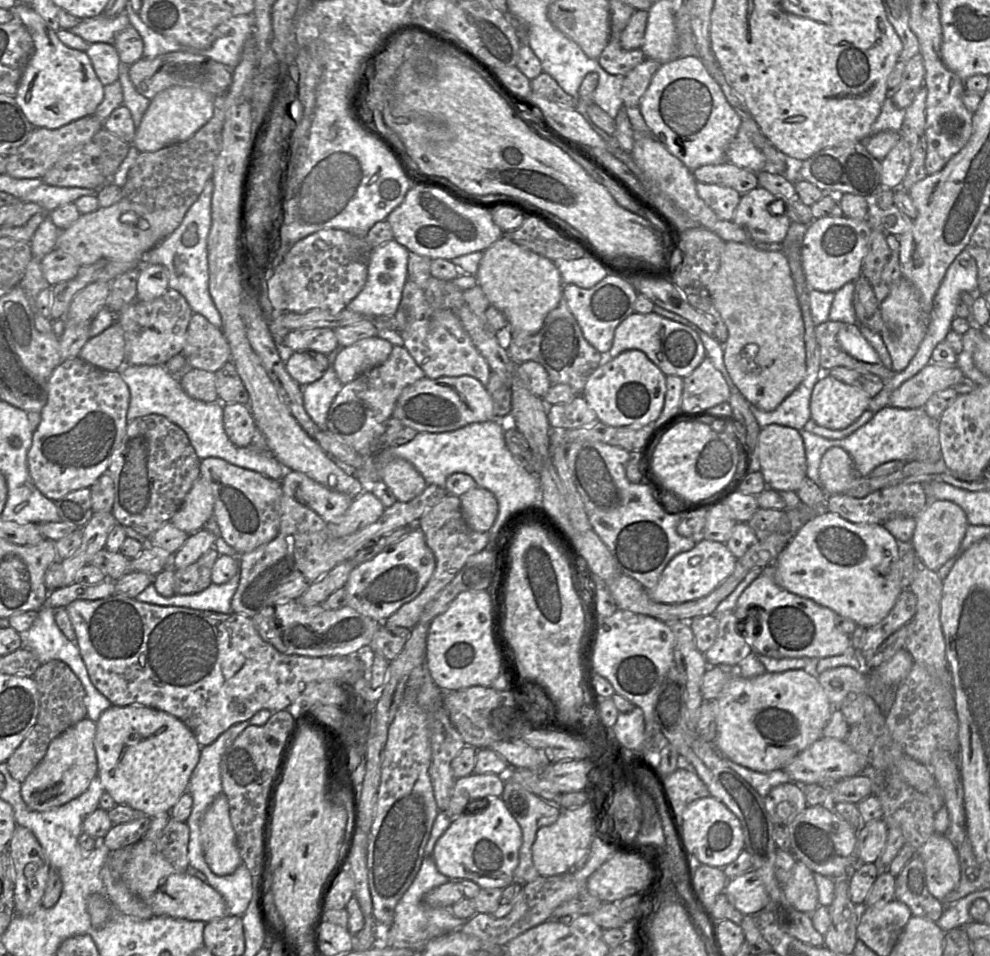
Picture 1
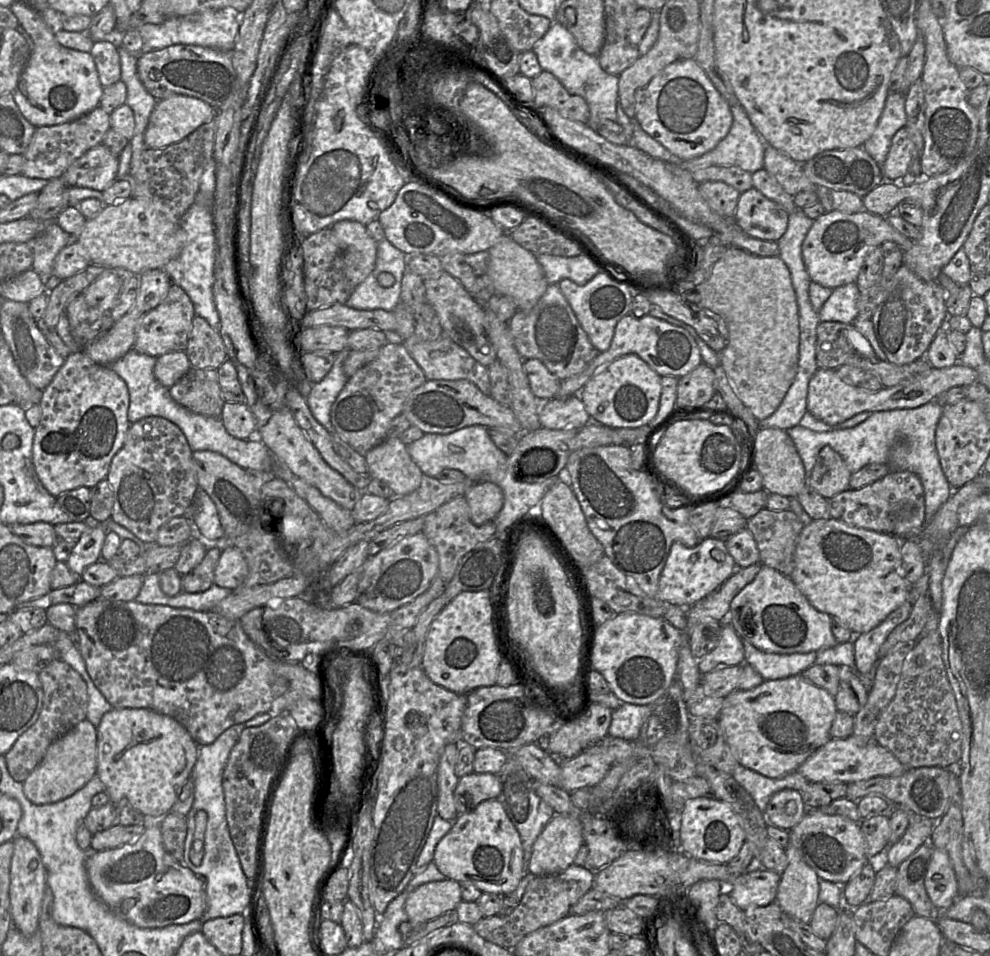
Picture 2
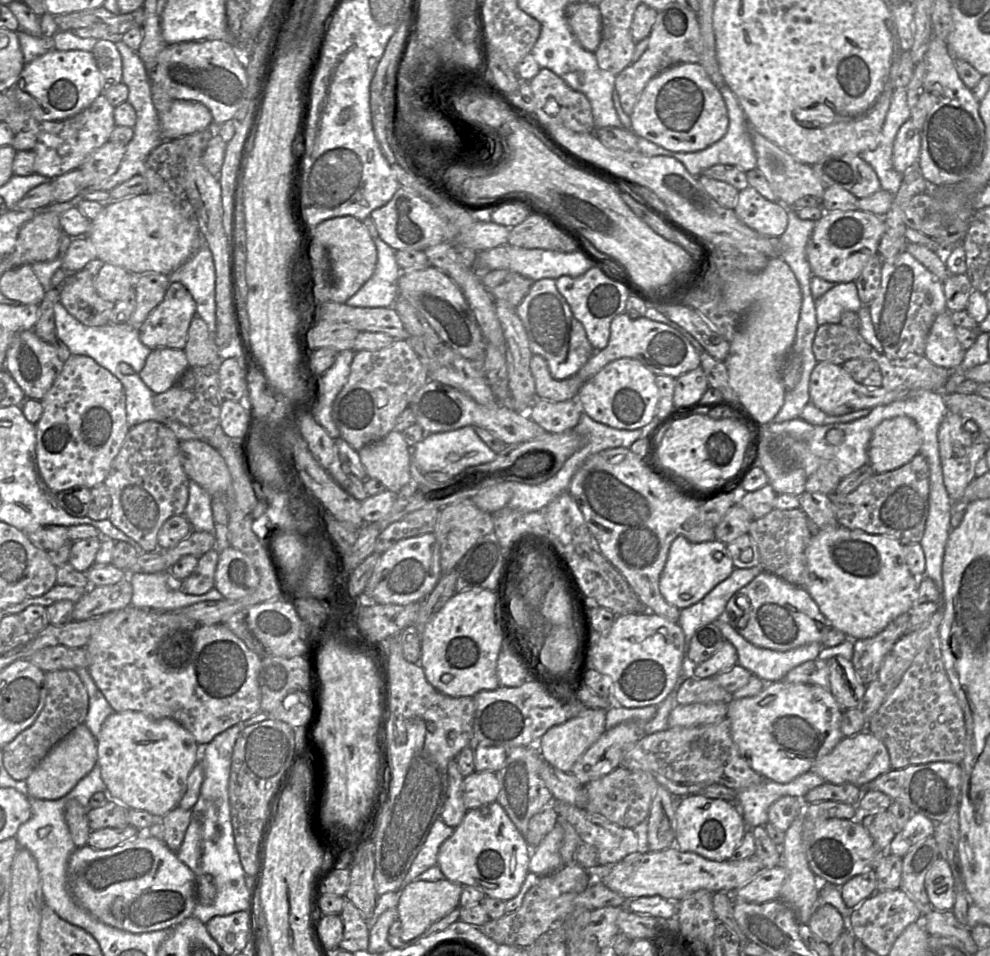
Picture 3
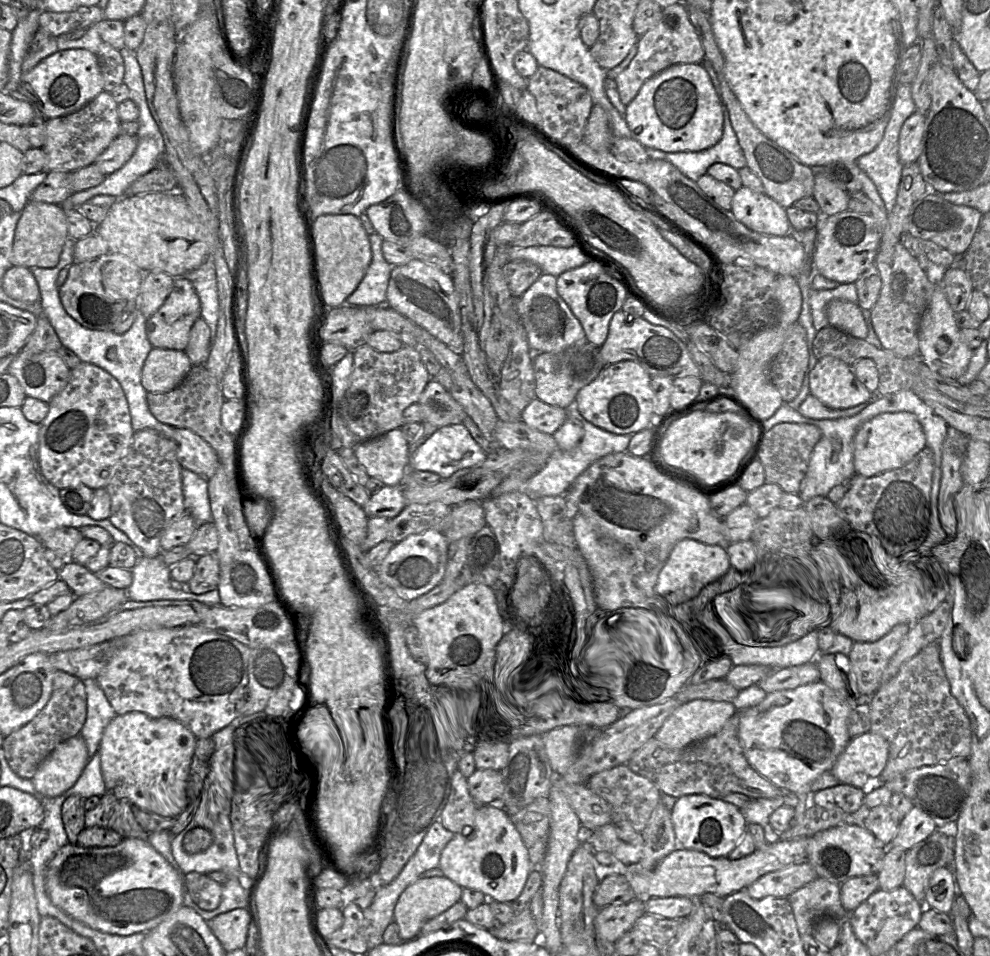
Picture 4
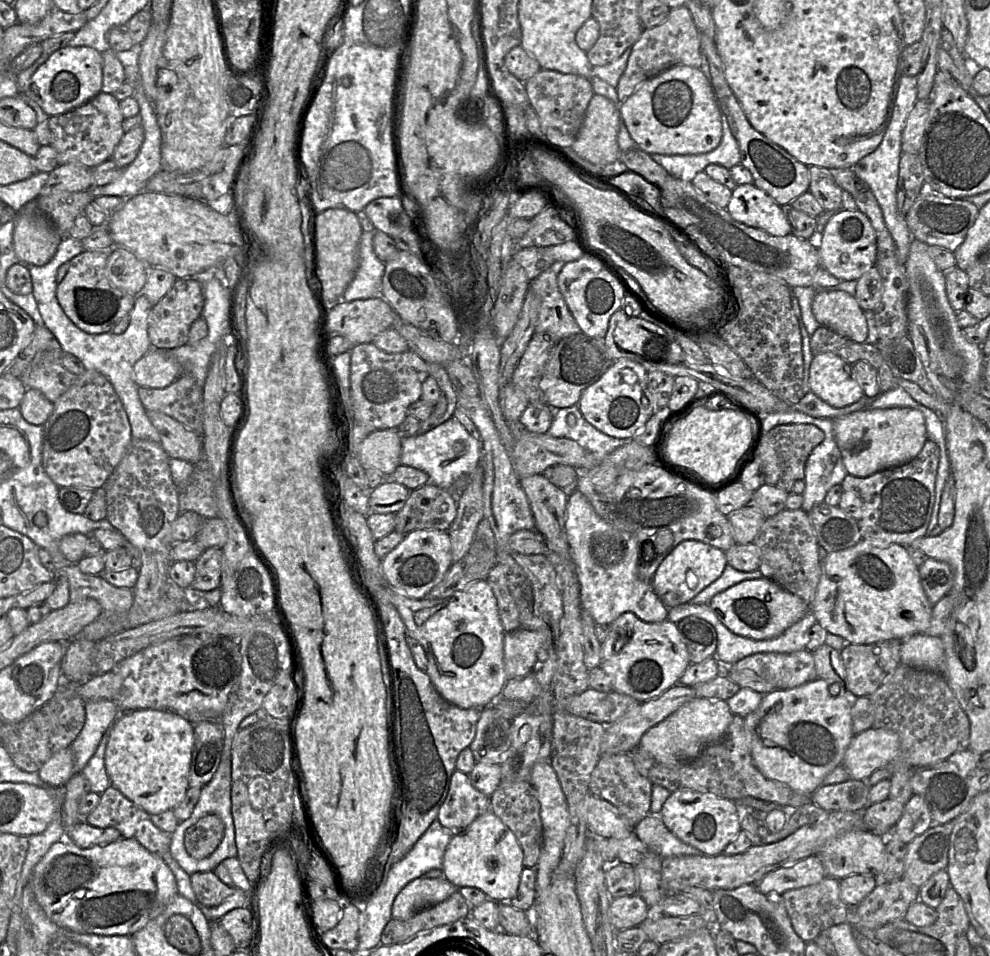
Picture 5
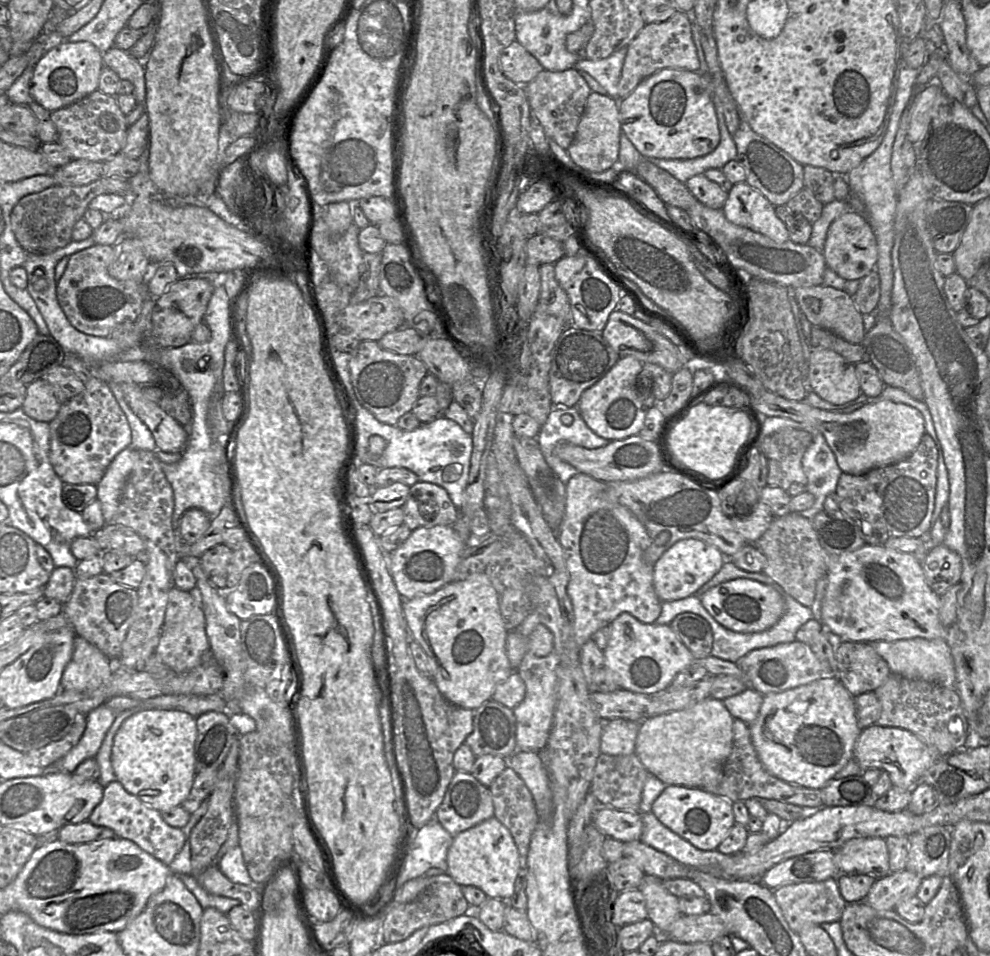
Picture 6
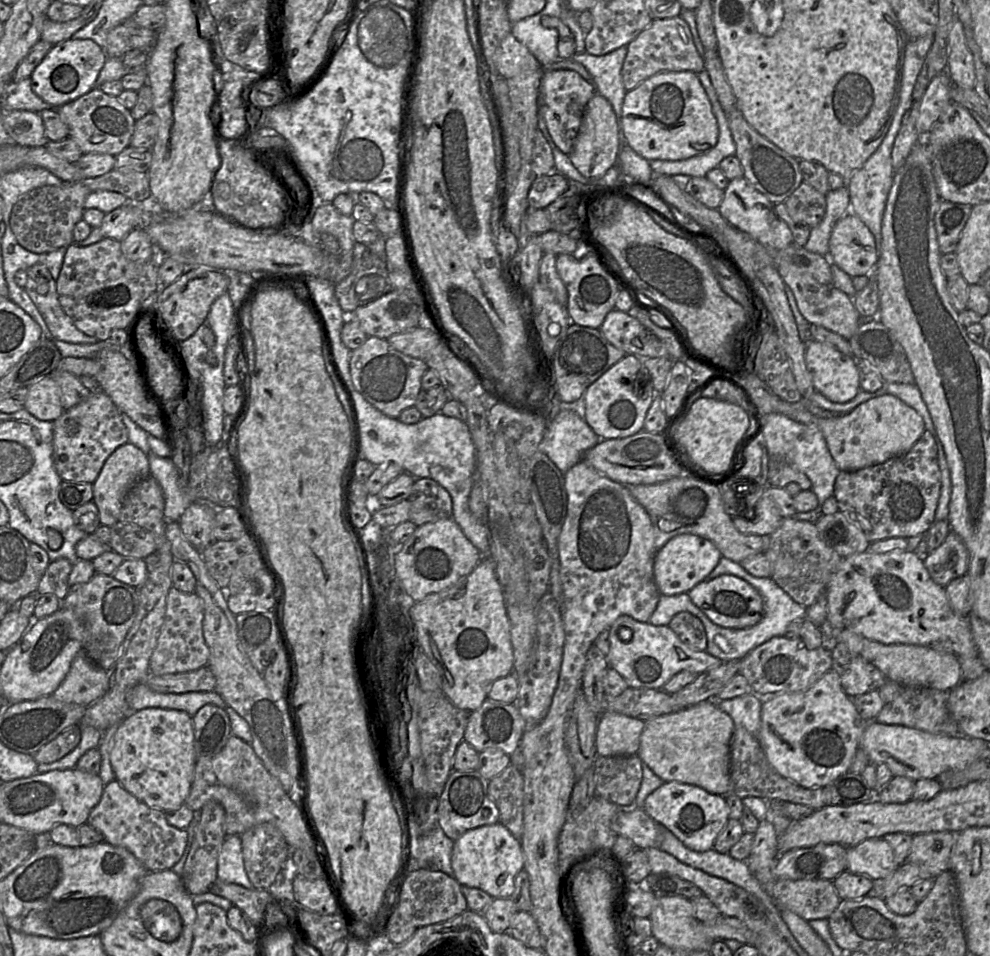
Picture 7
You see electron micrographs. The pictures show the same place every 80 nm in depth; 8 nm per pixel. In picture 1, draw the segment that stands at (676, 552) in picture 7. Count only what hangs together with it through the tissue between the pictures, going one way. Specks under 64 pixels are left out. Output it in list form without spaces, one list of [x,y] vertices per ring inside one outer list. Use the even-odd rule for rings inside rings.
[[[703,539],[691,550],[675,555],[662,571],[657,585],[646,589],[647,594],[655,602],[665,604],[683,603],[705,597],[733,573],[736,562],[737,559],[725,544]]]

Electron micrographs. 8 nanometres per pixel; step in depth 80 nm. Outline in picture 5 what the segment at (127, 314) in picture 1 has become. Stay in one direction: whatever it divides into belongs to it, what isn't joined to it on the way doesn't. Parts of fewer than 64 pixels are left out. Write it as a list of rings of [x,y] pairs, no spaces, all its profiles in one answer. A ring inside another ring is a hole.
[[[177,278],[171,289],[153,305],[150,312],[148,335],[152,347],[173,349],[188,343],[190,327],[201,316],[203,306],[203,284],[197,280]]]

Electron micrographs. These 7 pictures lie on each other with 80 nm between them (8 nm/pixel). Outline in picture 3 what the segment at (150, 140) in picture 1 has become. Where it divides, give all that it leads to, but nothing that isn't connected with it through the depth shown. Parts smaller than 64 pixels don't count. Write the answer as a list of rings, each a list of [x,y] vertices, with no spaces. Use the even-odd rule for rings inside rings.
[[[174,100],[159,120],[163,140],[178,139],[213,125],[212,114],[206,106],[182,100]]]

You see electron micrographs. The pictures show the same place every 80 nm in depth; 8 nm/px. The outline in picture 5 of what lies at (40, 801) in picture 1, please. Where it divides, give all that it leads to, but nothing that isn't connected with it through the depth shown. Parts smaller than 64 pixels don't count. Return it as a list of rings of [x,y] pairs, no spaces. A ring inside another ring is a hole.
[[[71,747],[55,753],[41,767],[38,774],[47,787],[64,786],[76,774]]]

